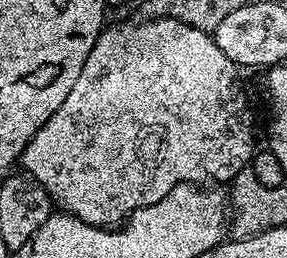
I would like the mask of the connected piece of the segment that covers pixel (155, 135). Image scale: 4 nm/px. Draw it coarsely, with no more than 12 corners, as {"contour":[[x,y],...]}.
{"contour":[[100,32],[23,172],[119,226],[231,182],[252,109],[215,36]]}

